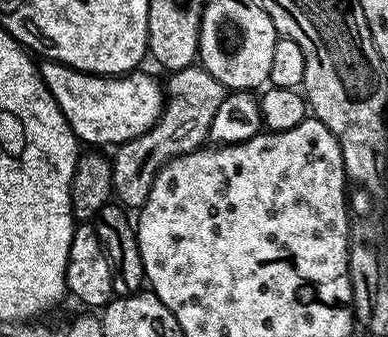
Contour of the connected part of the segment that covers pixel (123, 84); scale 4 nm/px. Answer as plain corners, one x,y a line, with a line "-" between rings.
46,61
41,64
42,80
52,93
60,113
68,121
72,133
83,144
106,149
109,143
121,145
129,139
140,137
154,127
162,115
164,87
148,72
135,69
124,75
89,75
63,63

